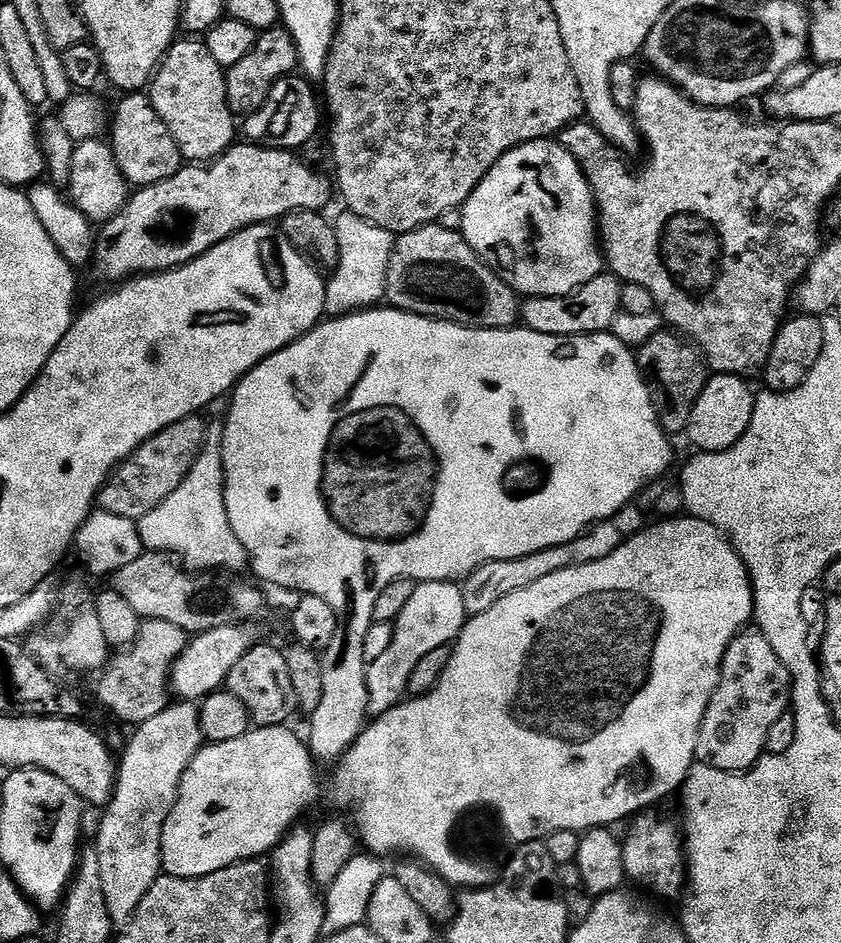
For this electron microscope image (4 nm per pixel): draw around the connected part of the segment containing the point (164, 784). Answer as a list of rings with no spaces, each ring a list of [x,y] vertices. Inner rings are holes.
[[[192,702],[169,703],[162,714],[154,714],[150,722],[142,722],[128,744],[128,753],[118,764],[118,783],[112,803],[108,805],[100,820],[100,829],[96,832],[94,847],[98,854],[98,867],[102,869],[102,890],[106,894],[106,906],[112,915],[113,925],[123,926],[131,920],[138,906],[154,886],[154,882],[162,874],[160,863],[160,847],[162,846],[162,830],[166,826],[166,818],[170,818],[170,810],[174,810],[176,799],[180,793],[182,774],[190,766],[193,758],[200,753],[205,743],[204,732],[200,728],[200,710]]]

